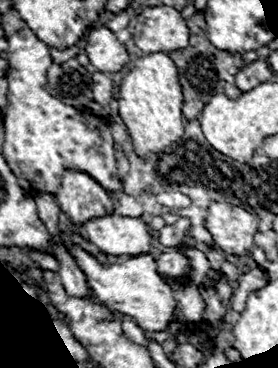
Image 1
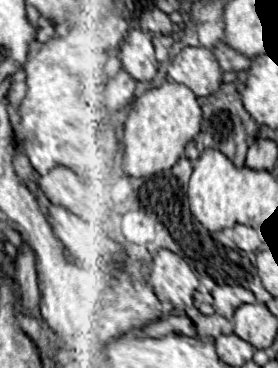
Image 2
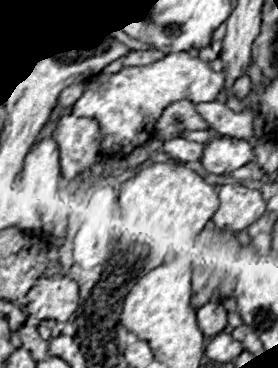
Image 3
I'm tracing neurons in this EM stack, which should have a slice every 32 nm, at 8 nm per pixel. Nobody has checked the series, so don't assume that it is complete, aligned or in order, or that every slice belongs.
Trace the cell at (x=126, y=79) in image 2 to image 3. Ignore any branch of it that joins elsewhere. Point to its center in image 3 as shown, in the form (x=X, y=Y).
(x=180, y=150)

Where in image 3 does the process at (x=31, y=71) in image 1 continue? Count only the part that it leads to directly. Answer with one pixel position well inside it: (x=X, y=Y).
(x=126, y=103)

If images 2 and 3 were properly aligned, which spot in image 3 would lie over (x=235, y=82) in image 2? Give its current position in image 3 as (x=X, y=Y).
(x=242, y=249)

